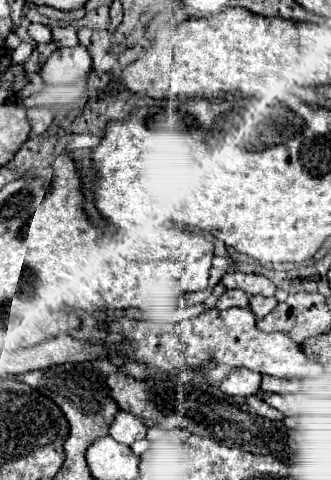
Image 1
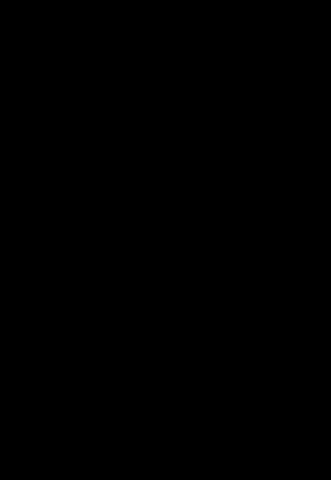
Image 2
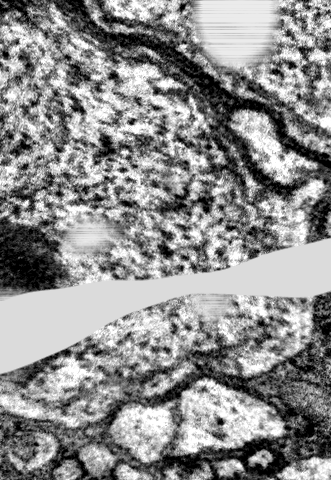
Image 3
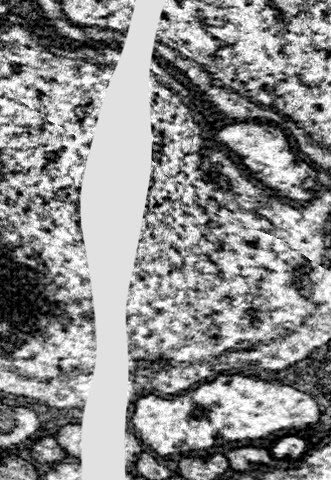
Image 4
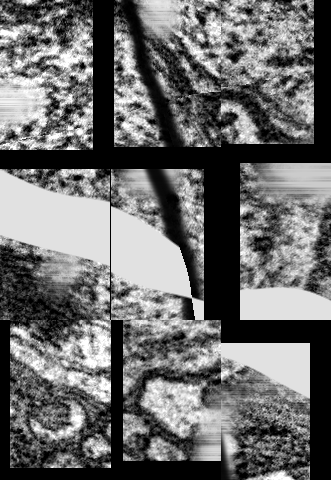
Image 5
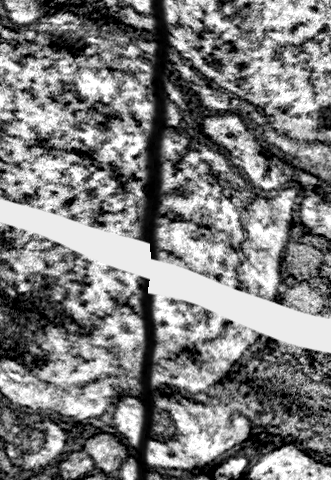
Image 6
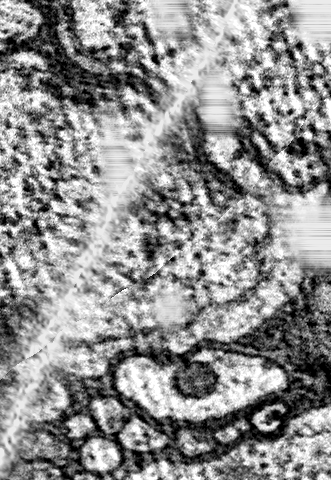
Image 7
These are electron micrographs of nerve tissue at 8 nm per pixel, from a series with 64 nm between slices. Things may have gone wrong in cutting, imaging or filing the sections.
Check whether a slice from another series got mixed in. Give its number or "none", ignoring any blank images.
1

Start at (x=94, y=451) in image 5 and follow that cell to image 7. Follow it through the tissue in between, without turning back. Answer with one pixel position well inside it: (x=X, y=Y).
(x=78, y=426)

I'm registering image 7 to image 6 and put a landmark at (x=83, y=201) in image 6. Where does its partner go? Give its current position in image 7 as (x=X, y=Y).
(x=43, y=230)

